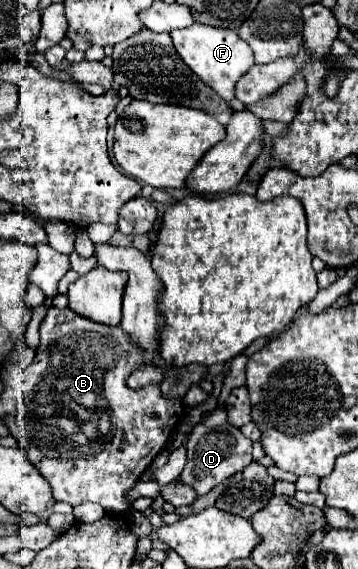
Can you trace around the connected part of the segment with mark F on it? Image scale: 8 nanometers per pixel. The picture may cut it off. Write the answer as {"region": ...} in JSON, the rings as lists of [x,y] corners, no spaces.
{"region":[[[192,23],[190,27],[176,29],[170,35],[182,61],[220,97],[224,97],[226,101],[232,101],[236,81],[254,65],[250,45],[246,45],[246,41],[242,41],[238,33],[232,29],[216,29],[202,23]]]}

